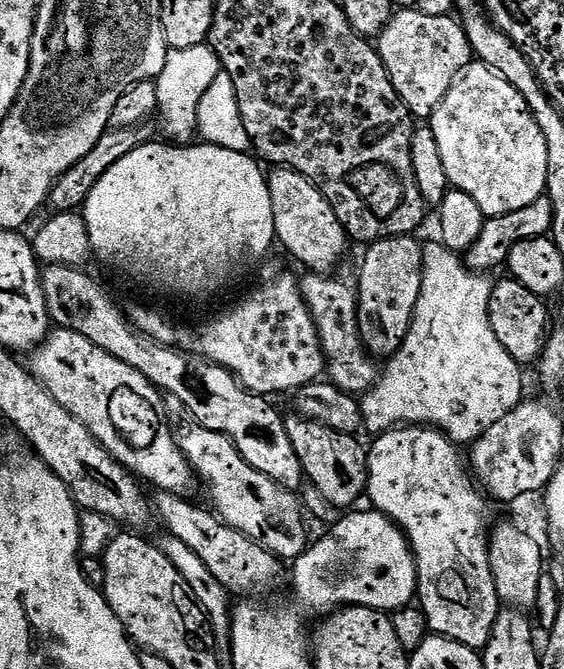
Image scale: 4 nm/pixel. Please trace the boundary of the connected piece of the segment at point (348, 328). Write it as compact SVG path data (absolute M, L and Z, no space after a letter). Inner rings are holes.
M312 274L307 278L308 285L305 283L302 291L304 301L308 304L308 313L312 315L312 322L320 339L320 346L324 351L327 379L335 388L341 388L343 392L353 394L369 392L378 379L378 364L364 351L364 343L361 342L358 334L355 291L320 274Z

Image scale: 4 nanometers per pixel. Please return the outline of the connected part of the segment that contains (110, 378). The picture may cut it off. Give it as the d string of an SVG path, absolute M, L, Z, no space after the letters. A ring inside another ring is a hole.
M53 327L45 337L44 343L35 349L28 361L29 371L33 379L49 392L71 416L78 418L92 431L92 437L98 441L105 450L123 468L127 468L137 481L145 485L153 484L157 493L168 492L172 496L187 497L188 491L194 488L194 475L187 458L183 456L176 446L176 437L164 425L160 417L161 393L153 387L151 381L139 374L124 362L114 358L102 348L94 346L93 342L75 333L69 328Z

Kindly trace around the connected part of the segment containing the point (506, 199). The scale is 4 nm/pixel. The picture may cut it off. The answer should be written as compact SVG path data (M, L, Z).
M473 62L460 73L432 112L430 127L449 185L468 194L486 218L522 210L545 195L548 155L542 132L522 96L485 64Z

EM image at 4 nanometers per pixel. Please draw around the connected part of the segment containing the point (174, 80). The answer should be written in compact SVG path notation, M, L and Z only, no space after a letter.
M199 44L189 48L174 48L169 51L166 66L162 66L162 74L154 81L156 90L159 131L164 131L163 139L179 146L193 143L197 135L196 119L199 103L209 89L210 84L221 74L220 60L210 46Z

